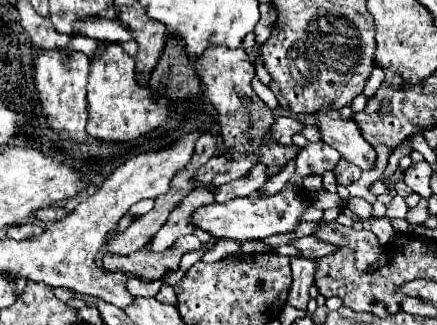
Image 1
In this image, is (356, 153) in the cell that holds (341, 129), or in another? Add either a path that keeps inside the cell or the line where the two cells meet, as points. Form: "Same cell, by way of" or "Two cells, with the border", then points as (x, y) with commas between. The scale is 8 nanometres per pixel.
Same cell, by way of (350, 136)

